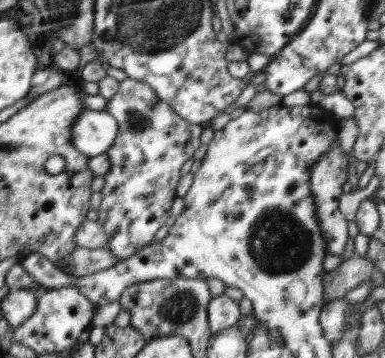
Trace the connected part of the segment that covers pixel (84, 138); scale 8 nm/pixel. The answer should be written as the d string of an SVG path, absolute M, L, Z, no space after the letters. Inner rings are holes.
M84 109L73 120L70 128L70 140L74 148L86 156L98 156L105 153L118 133L116 118L102 110Z

